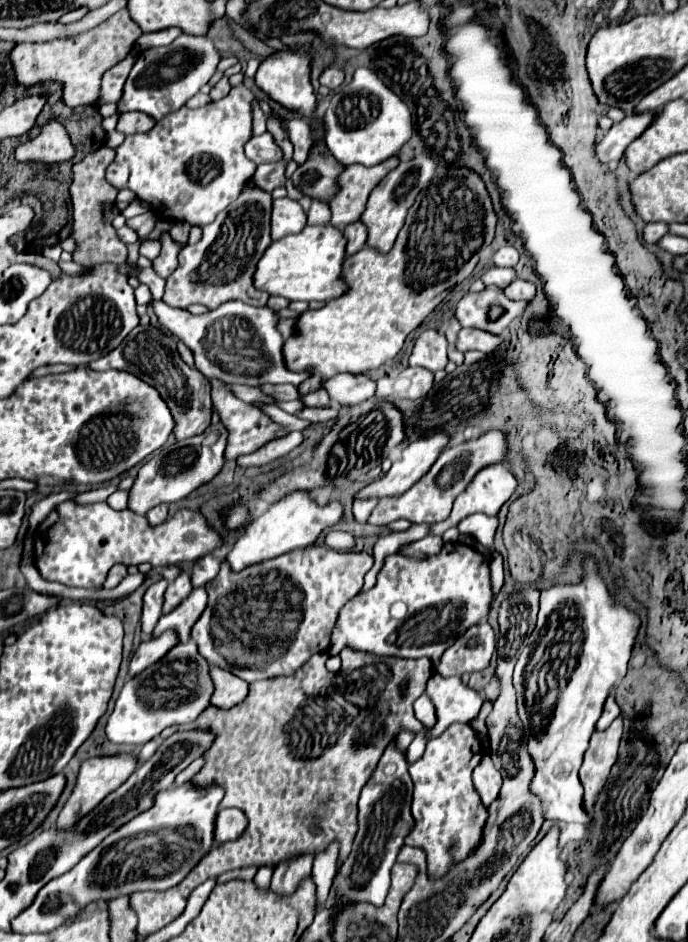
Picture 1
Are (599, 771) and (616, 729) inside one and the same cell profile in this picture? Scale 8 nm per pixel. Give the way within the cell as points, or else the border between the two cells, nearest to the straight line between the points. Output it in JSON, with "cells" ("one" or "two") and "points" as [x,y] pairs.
{"cells":"one","points":[[606,750]]}

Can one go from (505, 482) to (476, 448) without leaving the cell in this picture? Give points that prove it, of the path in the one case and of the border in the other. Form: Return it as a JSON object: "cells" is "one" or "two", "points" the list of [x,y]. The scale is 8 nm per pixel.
{"cells":"two","points":[[436,524],[449,517],[455,499],[465,492],[470,482],[475,478],[475,475],[483,467],[502,462]]}

